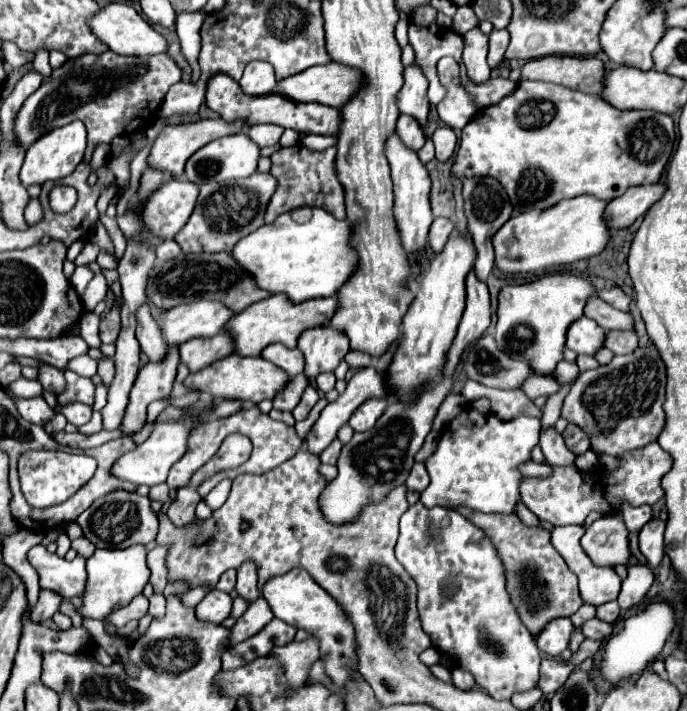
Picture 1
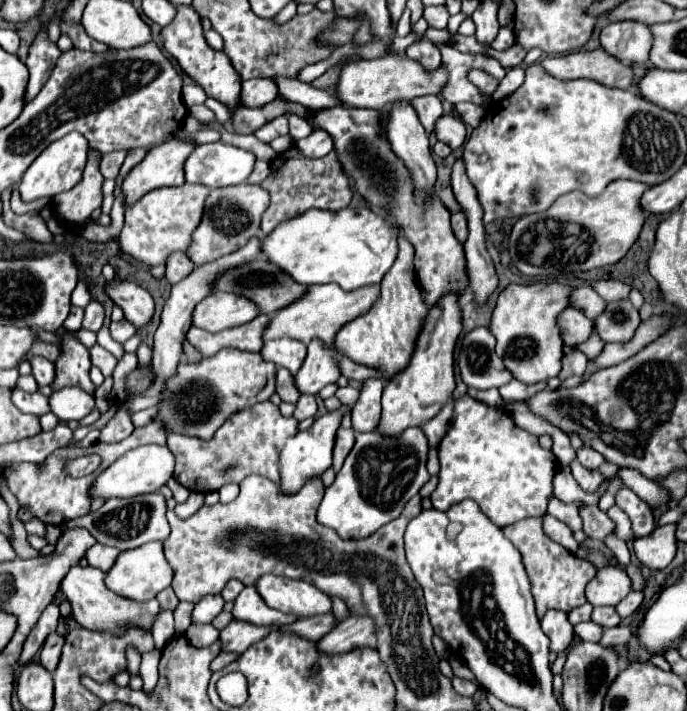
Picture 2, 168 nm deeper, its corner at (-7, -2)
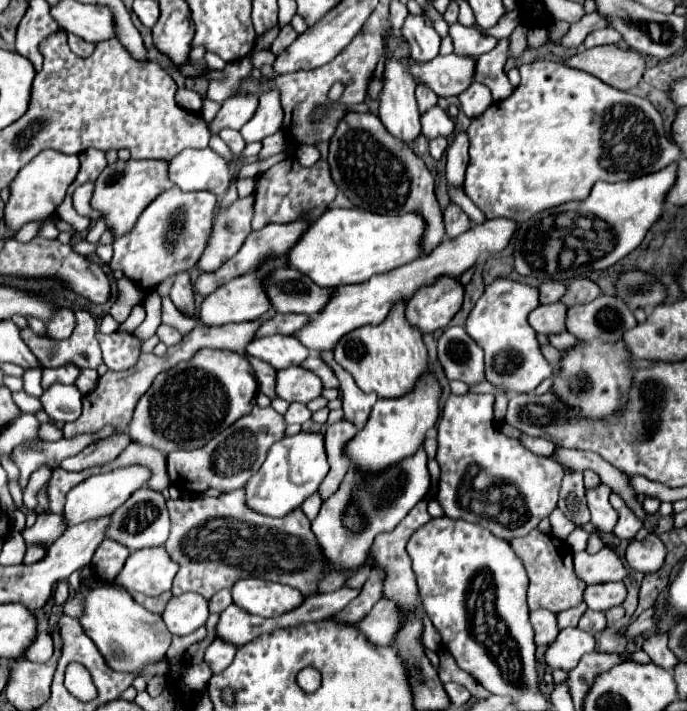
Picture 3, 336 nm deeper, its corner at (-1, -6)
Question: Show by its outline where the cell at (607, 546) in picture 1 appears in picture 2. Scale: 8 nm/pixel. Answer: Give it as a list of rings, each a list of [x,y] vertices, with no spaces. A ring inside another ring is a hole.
[[[581,505],[579,513],[583,517],[583,531],[591,539],[603,541],[609,533],[615,531],[615,523],[611,523],[611,519],[597,505]]]

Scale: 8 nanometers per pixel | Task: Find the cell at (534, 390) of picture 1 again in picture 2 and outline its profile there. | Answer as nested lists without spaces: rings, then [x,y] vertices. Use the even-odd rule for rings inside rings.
[[[511,379],[509,383],[501,385],[499,387],[499,393],[503,399],[515,399],[515,401],[525,401],[527,397],[535,395],[537,391],[543,391],[547,389],[547,383],[535,383],[535,385],[527,385],[527,383],[521,383],[517,379]]]

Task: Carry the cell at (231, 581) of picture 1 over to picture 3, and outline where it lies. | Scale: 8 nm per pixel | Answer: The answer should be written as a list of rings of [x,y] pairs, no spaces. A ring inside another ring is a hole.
[[[221,589],[221,591],[217,591],[217,595],[213,595],[213,597],[209,599],[209,611],[211,611],[211,613],[221,613],[221,611],[225,611],[231,603],[233,603],[231,591],[229,591],[229,589]]]

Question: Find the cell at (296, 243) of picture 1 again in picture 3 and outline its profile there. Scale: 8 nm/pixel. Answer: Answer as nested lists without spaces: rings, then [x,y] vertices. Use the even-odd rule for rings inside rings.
[[[327,209],[317,221],[313,221],[301,239],[287,251],[287,265],[305,273],[313,283],[319,287],[339,287],[349,283],[363,283],[373,275],[387,273],[397,269],[405,263],[411,263],[421,255],[421,237],[425,231],[425,221],[421,215],[407,213],[407,215],[379,215],[365,209]]]

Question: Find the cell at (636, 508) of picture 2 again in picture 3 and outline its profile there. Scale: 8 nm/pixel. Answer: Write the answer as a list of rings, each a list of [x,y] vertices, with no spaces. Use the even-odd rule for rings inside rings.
[[[611,495],[611,505],[613,505],[613,509],[617,509],[617,513],[619,513],[619,521],[617,521],[613,533],[615,533],[619,539],[629,539],[629,541],[635,539],[637,531],[643,527],[641,519],[637,519],[637,517],[633,515],[633,511],[631,511],[629,507],[625,507],[625,501],[623,501],[619,495]]]

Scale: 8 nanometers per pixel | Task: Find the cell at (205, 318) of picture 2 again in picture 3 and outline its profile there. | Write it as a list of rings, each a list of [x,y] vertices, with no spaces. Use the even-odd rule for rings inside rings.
[[[273,263],[261,267],[259,271],[255,273],[249,273],[249,275],[243,275],[243,277],[237,277],[233,279],[231,283],[219,287],[215,293],[211,293],[209,297],[203,299],[201,307],[199,307],[199,323],[201,325],[207,325],[207,327],[215,327],[215,325],[225,325],[225,323],[243,323],[243,321],[255,321],[259,319],[261,315],[265,315],[269,311],[269,299],[267,295],[263,293],[261,289],[261,279],[263,279],[263,273],[271,267]]]

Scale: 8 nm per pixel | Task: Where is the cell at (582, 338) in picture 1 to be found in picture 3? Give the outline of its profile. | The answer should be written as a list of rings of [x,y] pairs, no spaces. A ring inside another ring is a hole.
[[[563,303],[539,305],[529,315],[529,323],[537,333],[559,335],[565,331],[565,315],[567,315],[567,307]]]

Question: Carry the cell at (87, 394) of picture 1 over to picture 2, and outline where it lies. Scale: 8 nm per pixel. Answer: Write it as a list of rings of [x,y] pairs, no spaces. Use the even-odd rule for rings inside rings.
[[[67,333],[63,339],[63,353],[55,361],[55,379],[51,383],[51,389],[63,389],[69,385],[77,385],[85,389],[87,393],[95,391],[95,385],[89,379],[91,359],[85,345],[81,345],[71,333]]]

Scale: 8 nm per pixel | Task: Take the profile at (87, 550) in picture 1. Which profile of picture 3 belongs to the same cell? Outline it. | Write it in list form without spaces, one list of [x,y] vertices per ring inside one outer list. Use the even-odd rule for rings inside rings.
[[[105,539],[99,545],[99,549],[95,551],[95,555],[93,555],[93,561],[91,561],[93,571],[97,573],[97,577],[101,581],[111,583],[115,579],[115,575],[121,571],[127,555],[129,555],[129,549],[127,547],[119,545],[117,541]]]

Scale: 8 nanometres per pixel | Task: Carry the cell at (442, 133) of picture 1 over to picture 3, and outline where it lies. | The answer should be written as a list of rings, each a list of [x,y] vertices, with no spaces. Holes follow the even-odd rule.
[[[433,107],[427,113],[421,115],[421,125],[423,125],[423,135],[427,139],[435,137],[449,137],[455,131],[455,121],[449,117],[447,111],[441,107]]]

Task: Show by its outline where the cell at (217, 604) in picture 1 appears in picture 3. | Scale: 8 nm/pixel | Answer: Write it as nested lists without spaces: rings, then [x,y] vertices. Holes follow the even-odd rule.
[[[183,593],[173,597],[165,611],[165,625],[173,635],[189,635],[195,629],[203,627],[209,617],[209,601],[197,593]]]

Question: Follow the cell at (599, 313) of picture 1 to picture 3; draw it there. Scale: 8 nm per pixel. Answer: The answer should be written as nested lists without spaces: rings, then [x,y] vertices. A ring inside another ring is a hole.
[[[547,281],[547,283],[543,283],[539,287],[539,291],[541,291],[541,303],[545,305],[545,303],[561,301],[561,295],[565,295],[567,287],[563,283],[559,283],[559,281]]]

